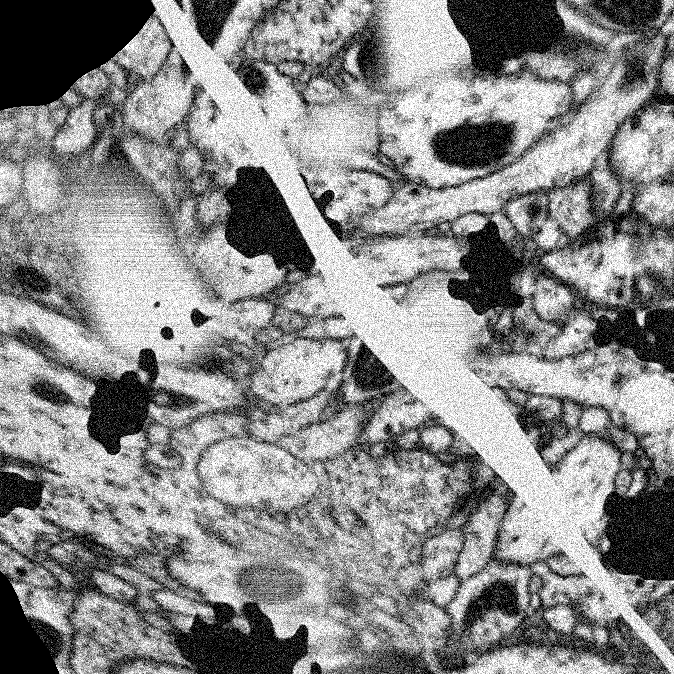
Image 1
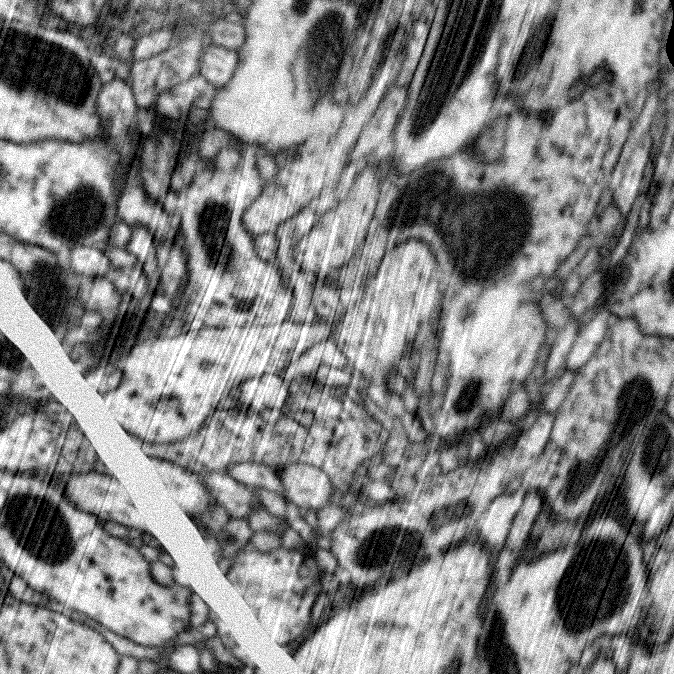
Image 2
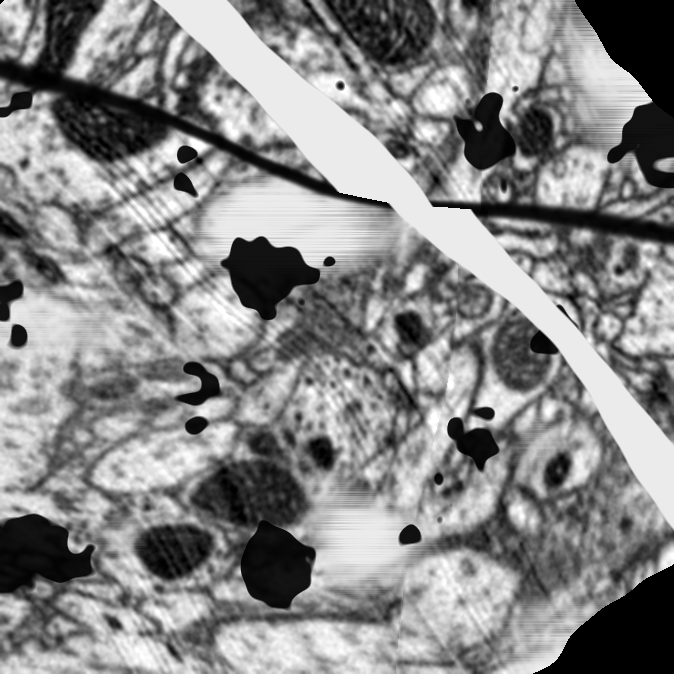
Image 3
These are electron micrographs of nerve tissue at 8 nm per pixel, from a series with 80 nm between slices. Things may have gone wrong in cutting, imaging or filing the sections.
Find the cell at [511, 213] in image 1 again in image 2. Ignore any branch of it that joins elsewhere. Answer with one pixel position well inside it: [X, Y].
[90, 262]

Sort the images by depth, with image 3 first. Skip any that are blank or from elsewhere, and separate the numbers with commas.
3, 1, 2

